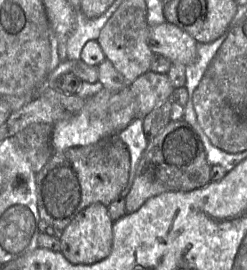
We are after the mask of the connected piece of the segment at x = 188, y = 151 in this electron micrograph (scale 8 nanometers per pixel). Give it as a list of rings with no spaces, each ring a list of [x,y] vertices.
[[[184,119],[170,121],[153,139],[148,141],[139,161],[130,192],[125,198],[126,212],[137,211],[148,199],[165,192],[188,192],[211,182],[209,164],[203,143]]]

